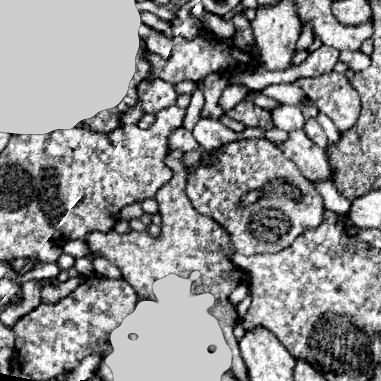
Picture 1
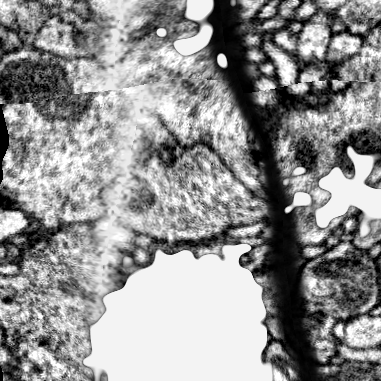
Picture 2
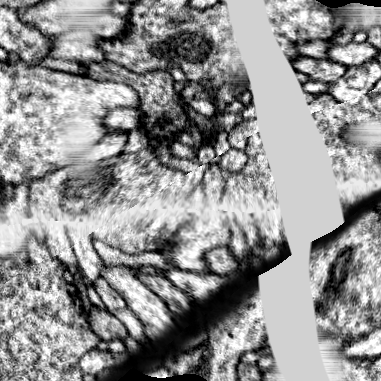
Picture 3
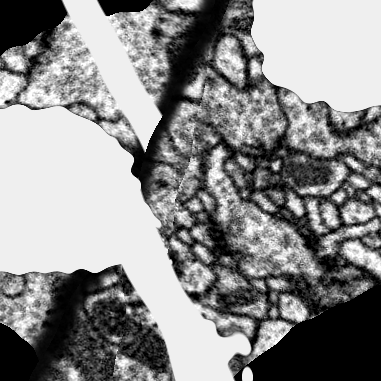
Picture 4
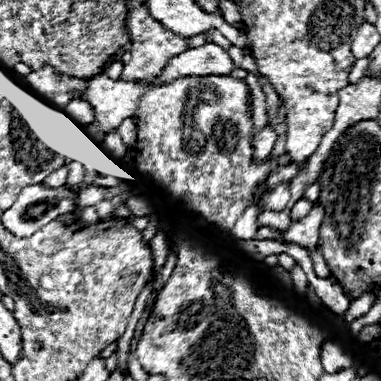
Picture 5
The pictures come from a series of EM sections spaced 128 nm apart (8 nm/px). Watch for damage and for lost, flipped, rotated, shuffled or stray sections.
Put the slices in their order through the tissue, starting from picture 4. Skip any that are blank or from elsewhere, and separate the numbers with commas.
4, 2, 1, 3, 5

